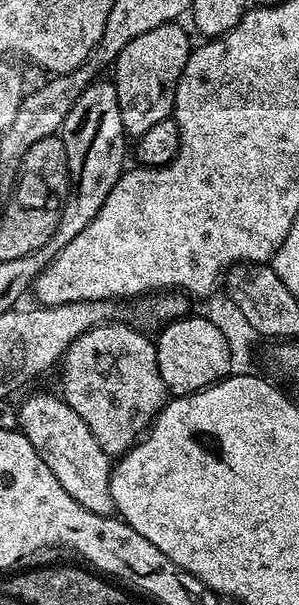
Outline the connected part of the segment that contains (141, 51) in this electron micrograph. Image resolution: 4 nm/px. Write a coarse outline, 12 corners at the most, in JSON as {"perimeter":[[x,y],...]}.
{"perimeter":[[173,22],[127,42],[114,83],[129,137],[173,115],[194,47]]}

